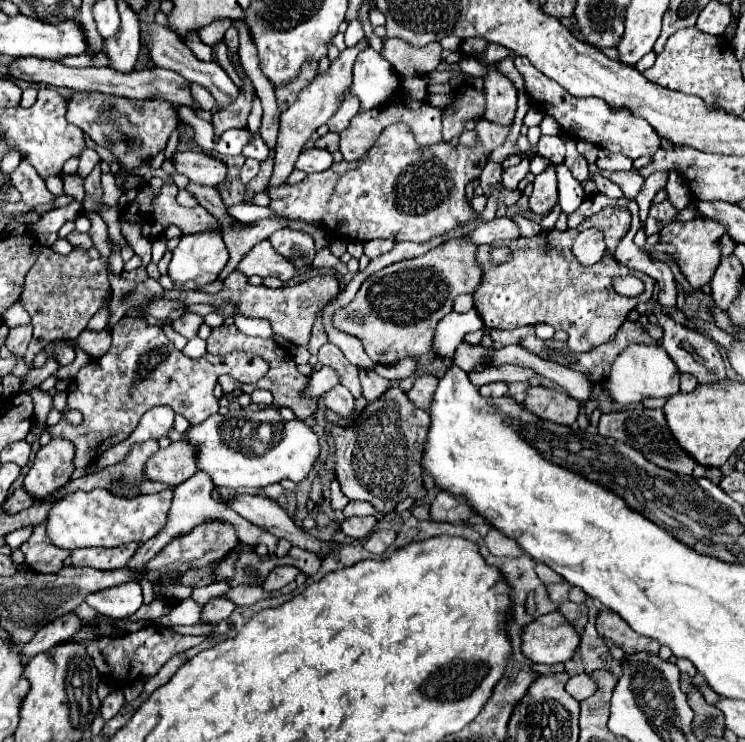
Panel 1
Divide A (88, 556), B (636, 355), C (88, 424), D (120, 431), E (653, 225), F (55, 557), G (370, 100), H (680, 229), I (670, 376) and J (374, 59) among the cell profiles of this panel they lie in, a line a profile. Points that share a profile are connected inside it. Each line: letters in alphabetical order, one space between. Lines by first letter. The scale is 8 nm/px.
A
B I
C D
E
F
G J
H

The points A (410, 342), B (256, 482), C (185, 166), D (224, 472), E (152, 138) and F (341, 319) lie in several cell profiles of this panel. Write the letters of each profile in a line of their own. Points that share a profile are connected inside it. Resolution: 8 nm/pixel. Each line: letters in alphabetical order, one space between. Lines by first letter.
A F
B D
C
E

